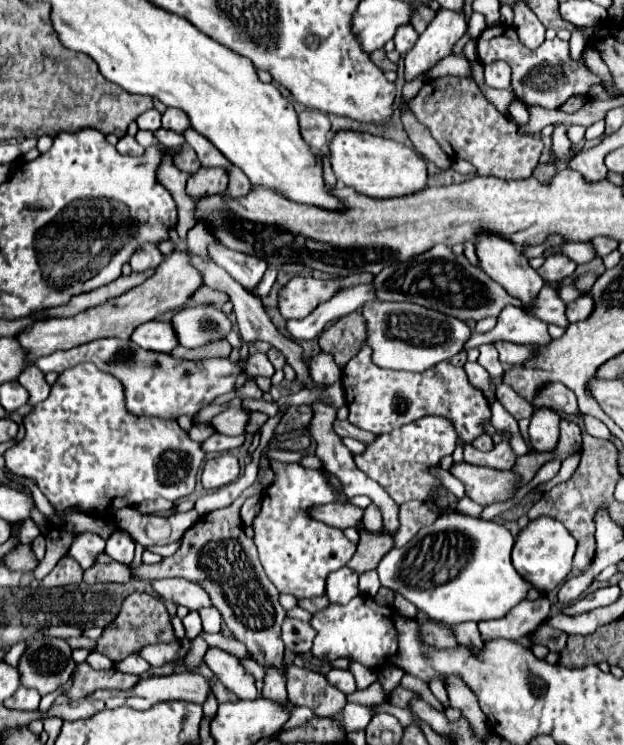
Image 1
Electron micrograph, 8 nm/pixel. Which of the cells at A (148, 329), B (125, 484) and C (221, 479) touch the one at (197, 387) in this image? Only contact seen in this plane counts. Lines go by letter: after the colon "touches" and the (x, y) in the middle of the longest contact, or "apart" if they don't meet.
A: touches (148, 349)
B: touches (123, 393)
C: apart

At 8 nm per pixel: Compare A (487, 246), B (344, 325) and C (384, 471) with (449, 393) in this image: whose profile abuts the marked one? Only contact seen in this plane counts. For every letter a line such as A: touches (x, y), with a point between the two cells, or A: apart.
A: apart
B: touches (354, 356)
C: touches (421, 417)

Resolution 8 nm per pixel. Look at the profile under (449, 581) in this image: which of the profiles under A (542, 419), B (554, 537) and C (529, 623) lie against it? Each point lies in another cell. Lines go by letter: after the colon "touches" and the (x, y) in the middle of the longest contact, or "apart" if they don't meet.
A: apart
B: touches (516, 569)
C: touches (503, 615)

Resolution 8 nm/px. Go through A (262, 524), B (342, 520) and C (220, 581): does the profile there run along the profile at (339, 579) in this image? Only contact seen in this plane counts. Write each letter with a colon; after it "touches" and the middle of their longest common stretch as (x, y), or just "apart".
A: touches (328, 575)
B: apart
C: apart

